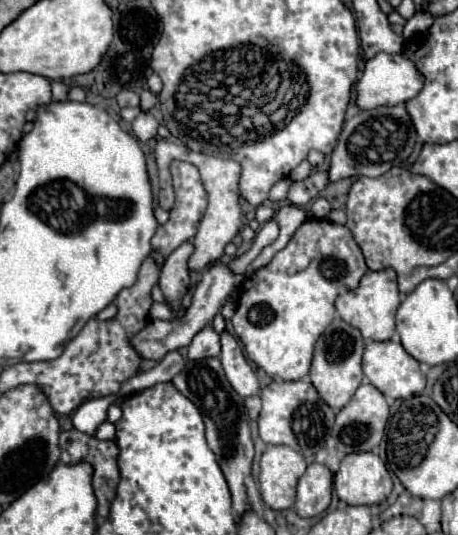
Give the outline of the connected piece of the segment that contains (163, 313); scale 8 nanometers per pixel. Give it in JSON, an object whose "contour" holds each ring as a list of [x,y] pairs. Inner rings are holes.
{"contour":[[[152,303],[152,307],[150,307],[150,311],[148,311],[148,315],[152,317],[152,319],[172,319],[172,317],[178,317],[178,315],[182,315],[184,311],[178,311],[178,313],[172,313],[164,303]]]}

